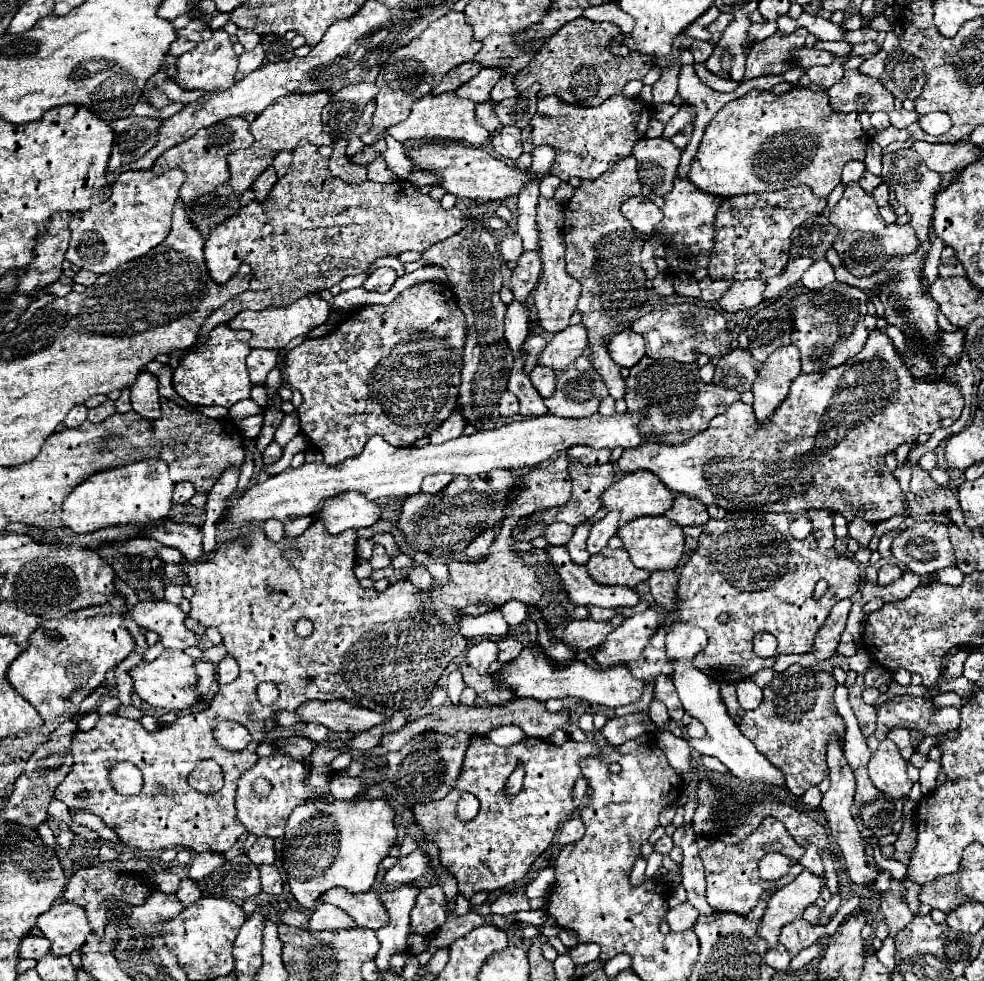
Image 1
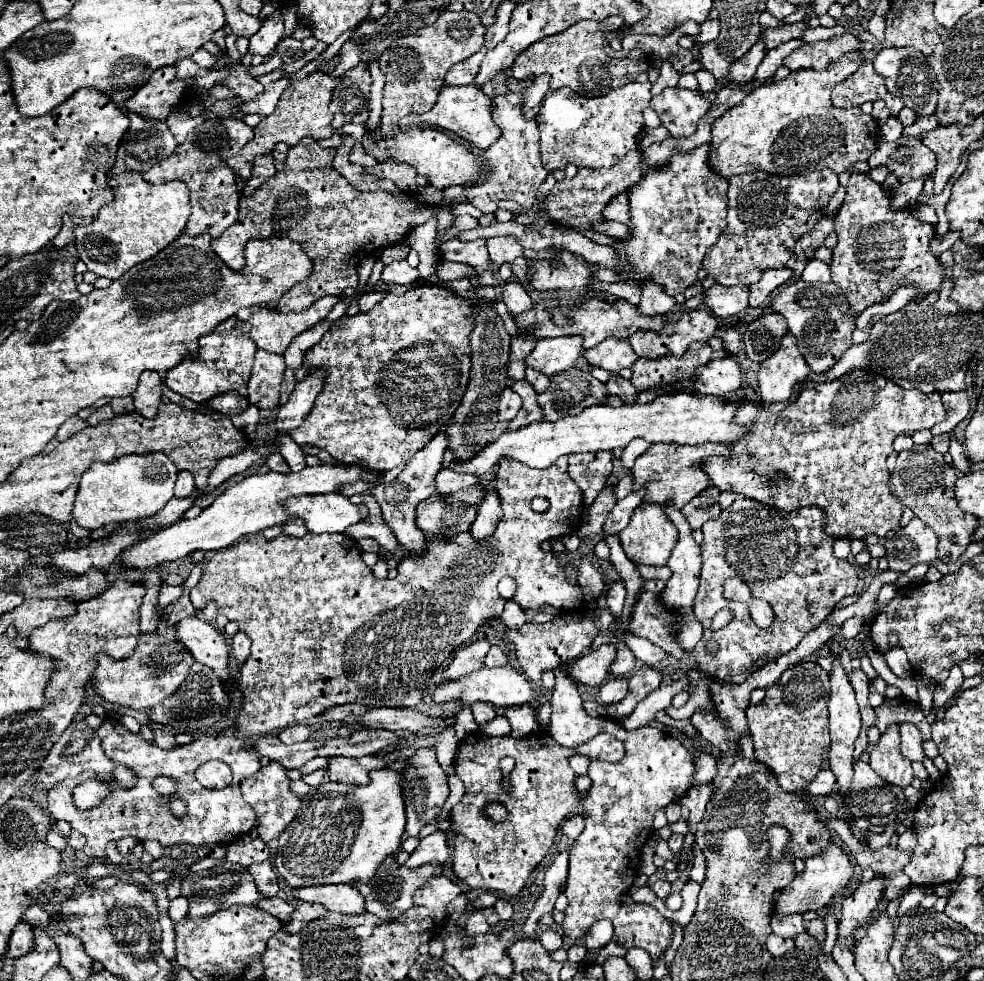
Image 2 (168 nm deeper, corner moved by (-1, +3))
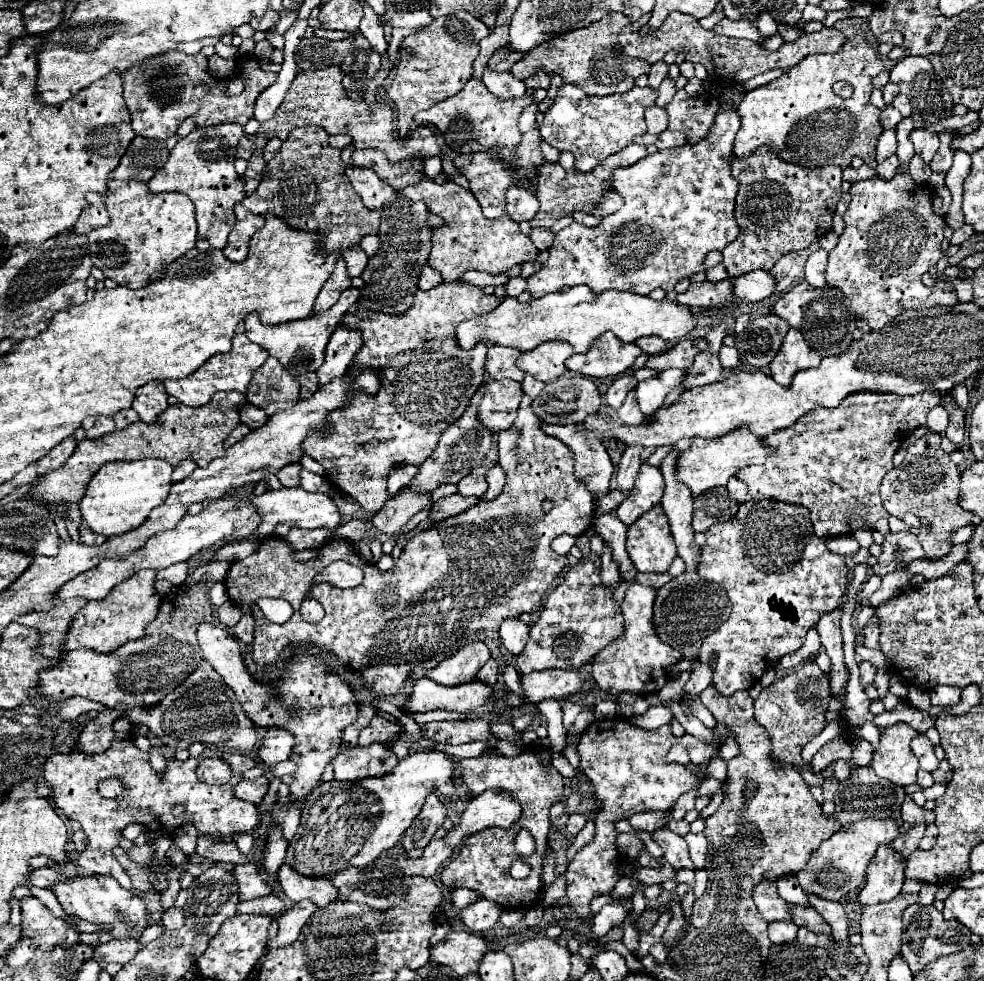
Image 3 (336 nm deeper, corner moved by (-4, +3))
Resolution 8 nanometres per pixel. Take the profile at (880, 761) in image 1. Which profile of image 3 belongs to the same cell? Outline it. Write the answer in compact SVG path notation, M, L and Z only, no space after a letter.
M903 722L883 730L879 750L873 754L871 762L879 778L885 778L897 786L915 784L919 762L909 746L915 736L917 732Z

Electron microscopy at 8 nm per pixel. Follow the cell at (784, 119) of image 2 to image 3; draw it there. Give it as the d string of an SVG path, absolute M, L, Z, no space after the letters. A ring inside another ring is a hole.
M863 36L849 38L835 54L813 54L801 64L783 72L781 78L747 92L737 106L741 128L735 136L733 154L745 156L763 144L769 144L781 160L797 166L835 164L847 168L853 156L859 156L869 168L875 168L875 144L883 132L879 124L881 110L869 100L873 78L883 72L883 60ZM847 80L855 86L851 98L833 94L831 84Z

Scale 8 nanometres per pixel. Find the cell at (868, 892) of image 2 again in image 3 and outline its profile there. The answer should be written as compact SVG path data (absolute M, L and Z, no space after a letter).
M881 844L867 868L867 884L859 894L861 906L893 900L901 892L903 882L905 882L903 854L887 844Z

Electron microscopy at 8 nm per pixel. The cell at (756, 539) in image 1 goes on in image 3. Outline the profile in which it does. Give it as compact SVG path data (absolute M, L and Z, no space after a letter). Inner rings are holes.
M751 500L745 502L733 520L713 524L705 532L705 546L701 550L697 572L701 578L725 586L733 610L723 626L719 626L701 646L699 660L713 664L715 690L723 696L731 696L737 690L749 690L761 680L765 670L773 668L785 654L797 652L805 644L807 630L817 624L821 612L839 608L847 590L847 566L845 558L827 550L825 540L817 538L811 528L809 510L785 502ZM717 654L717 660L711 658Z

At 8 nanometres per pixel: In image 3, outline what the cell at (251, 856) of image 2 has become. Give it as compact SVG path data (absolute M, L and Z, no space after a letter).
M199 836L197 838L195 852L199 852L199 856L203 856L211 862L225 862L225 864L249 862L249 858L239 852L235 842L219 842L219 840L213 840L209 836Z

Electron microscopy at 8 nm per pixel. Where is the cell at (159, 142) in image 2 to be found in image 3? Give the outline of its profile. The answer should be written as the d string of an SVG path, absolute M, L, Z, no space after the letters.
M137 136L125 150L113 176L119 180L139 178L143 182L149 182L153 174L167 162L167 156L169 150L165 148L165 142Z

